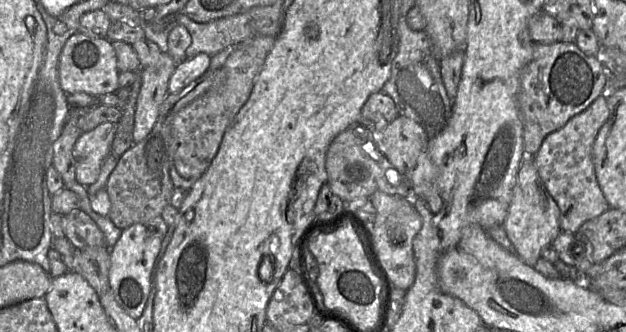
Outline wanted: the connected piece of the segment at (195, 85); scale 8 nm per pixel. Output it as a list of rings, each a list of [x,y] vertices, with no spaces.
[[[223,67],[207,70],[200,78],[190,83],[181,92],[169,94],[164,99],[157,122],[152,131],[139,143],[128,149],[119,159],[105,186],[111,207],[109,219],[121,230],[133,224],[147,224],[161,216],[163,209],[171,204],[175,186],[170,178],[171,127],[175,115],[185,106],[210,90],[219,89],[226,82]]]

